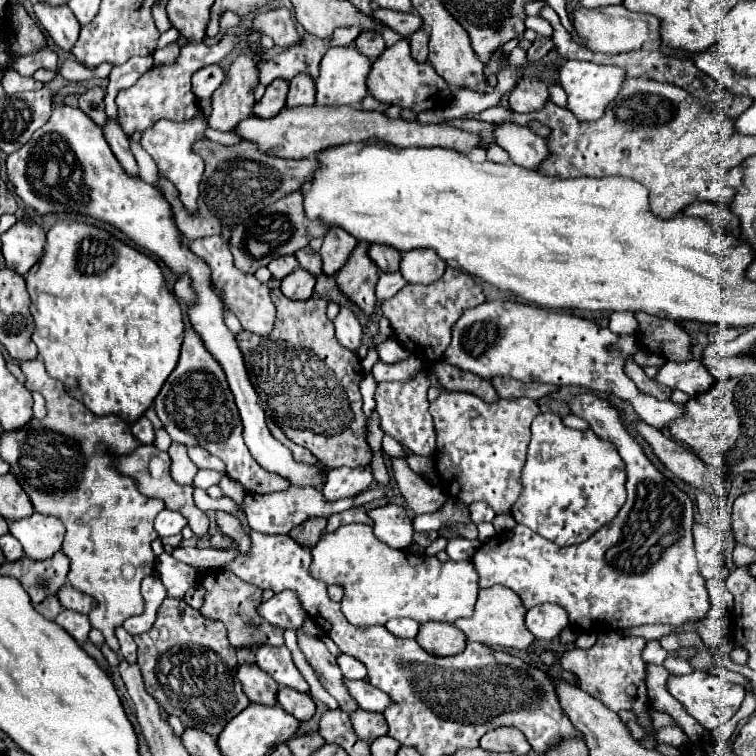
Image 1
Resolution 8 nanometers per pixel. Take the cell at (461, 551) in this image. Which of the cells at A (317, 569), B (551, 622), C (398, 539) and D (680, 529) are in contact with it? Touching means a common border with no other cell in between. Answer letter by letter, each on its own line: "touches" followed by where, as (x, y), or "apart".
A: touches (460, 560)
B: apart
C: apart
D: touches (475, 551)

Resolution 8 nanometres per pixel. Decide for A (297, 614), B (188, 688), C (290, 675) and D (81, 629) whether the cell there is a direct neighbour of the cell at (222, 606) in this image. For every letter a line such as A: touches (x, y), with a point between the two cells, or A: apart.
A: touches (265, 619)
B: touches (223, 624)
C: touches (269, 644)
D: apart

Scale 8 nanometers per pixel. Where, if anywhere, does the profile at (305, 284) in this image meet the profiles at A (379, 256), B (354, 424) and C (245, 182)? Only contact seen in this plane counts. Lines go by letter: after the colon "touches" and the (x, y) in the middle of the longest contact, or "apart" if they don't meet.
A: apart
B: touches (292, 298)
C: apart

